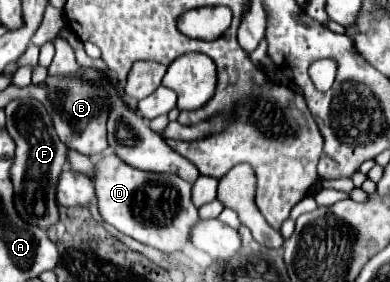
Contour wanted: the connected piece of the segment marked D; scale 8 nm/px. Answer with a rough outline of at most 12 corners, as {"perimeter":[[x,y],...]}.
{"perimeter":[[94,164],[104,222],[162,252],[180,250],[198,208],[192,184]]}

